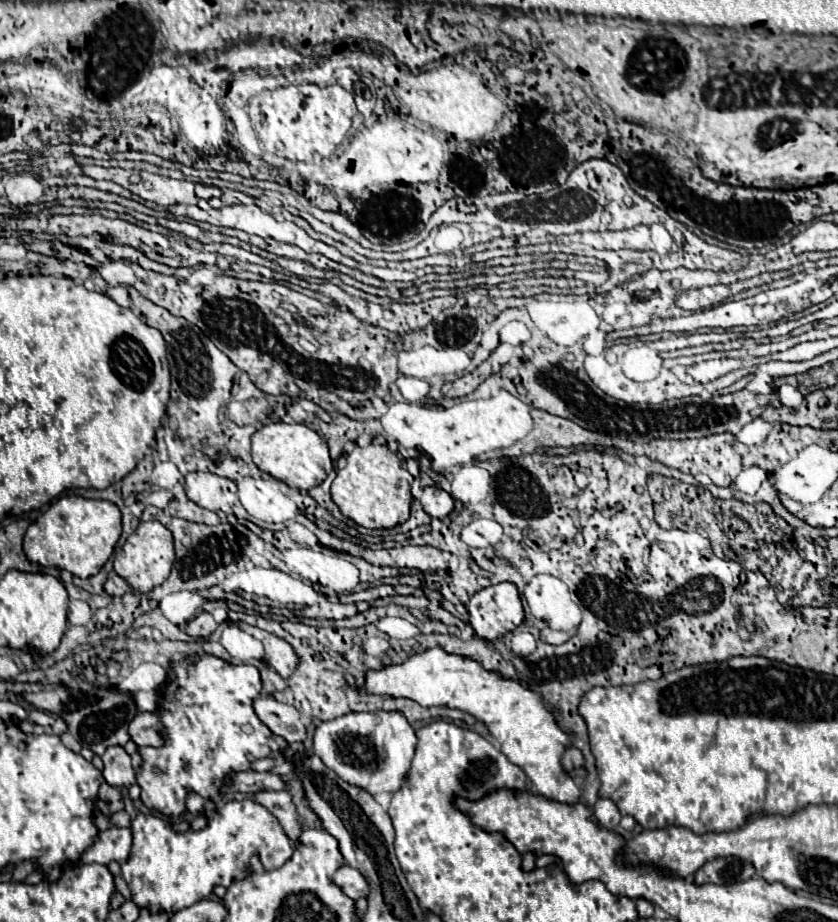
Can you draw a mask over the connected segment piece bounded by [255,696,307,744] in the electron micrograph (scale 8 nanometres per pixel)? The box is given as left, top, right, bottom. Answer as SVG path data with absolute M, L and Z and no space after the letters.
M267 696L255 700L255 712L271 732L283 736L289 744L305 740L307 732L305 724L299 718L297 708L277 702L273 696Z

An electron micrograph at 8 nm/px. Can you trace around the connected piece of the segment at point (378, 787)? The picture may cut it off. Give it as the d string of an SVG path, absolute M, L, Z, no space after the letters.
M349 712L329 722L321 722L313 736L313 750L341 780L367 790L385 810L407 778L415 754L417 736L403 712Z

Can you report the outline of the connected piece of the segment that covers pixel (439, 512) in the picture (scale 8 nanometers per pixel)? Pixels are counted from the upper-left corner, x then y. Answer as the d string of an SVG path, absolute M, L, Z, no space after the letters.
M425 488L423 496L421 496L421 504L423 510L431 516L431 518L445 518L451 510L453 510L453 498L441 490L441 488Z

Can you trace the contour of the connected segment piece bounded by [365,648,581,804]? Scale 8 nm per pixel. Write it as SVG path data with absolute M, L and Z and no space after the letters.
M433 648L411 656L407 662L367 672L365 690L389 698L411 698L421 706L449 706L473 714L487 724L491 736L501 744L501 752L533 782L533 792L561 804L577 804L581 800L573 778L561 768L561 754L571 746L571 736L565 734L553 714L543 706L539 694L503 680L495 672L487 672L479 662L447 654Z

